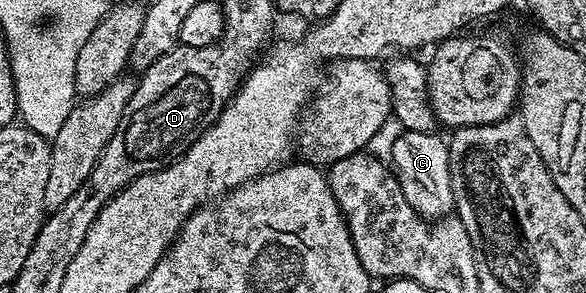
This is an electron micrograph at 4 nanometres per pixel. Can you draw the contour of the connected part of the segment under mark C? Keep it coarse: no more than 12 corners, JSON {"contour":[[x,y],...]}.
{"contour":[[403,131],[392,147],[402,194],[421,217],[454,209],[450,147]]}

